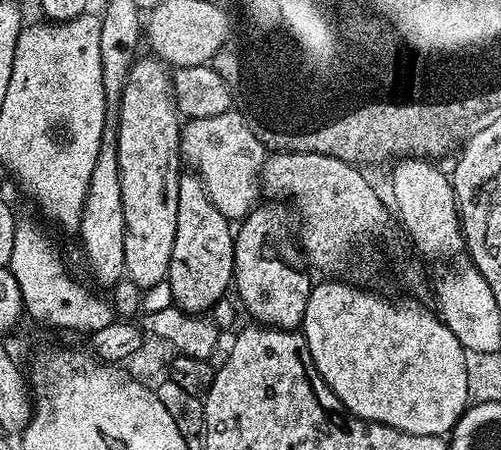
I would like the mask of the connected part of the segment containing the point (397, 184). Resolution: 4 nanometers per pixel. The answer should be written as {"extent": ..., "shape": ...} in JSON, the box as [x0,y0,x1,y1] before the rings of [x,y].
{"extent":[392,157,465,254],"shape":[[[405,157],[397,161],[392,170],[392,198],[400,218],[404,221],[404,230],[412,237],[412,242],[420,250],[428,254],[461,254],[465,253],[464,234],[460,230],[460,213],[456,210],[456,197],[452,187],[451,177],[444,174],[432,162],[426,162],[423,157]]]}

